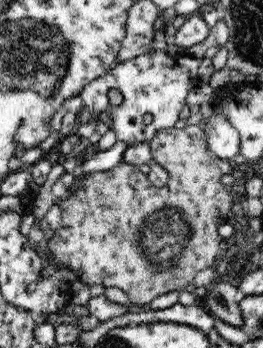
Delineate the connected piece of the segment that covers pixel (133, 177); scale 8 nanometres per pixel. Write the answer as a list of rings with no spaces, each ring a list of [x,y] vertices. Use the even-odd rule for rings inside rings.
[[[186,125],[184,128],[178,128],[176,126],[160,130],[151,138],[149,145],[150,153],[152,153],[152,161],[160,164],[164,170],[167,170],[168,180],[166,185],[159,188],[154,187],[150,184],[146,174],[144,174],[139,167],[124,162],[104,172],[94,171],[86,173],[84,180],[80,182],[80,186],[78,186],[78,190],[76,190],[74,194],[68,194],[62,200],[57,201],[61,208],[60,226],[55,229],[53,238],[48,242],[48,248],[50,252],[52,252],[52,256],[54,256],[56,260],[60,260],[64,267],[72,270],[77,275],[78,284],[102,284],[105,289],[116,286],[116,288],[120,288],[120,290],[123,290],[127,294],[130,301],[141,306],[152,302],[157,296],[174,292],[174,290],[178,292],[186,290],[189,293],[195,294],[198,298],[196,294],[198,287],[194,286],[193,278],[197,275],[197,272],[216,265],[215,261],[217,260],[218,246],[220,246],[222,239],[220,235],[218,235],[216,218],[218,218],[218,216],[225,217],[237,201],[236,195],[232,194],[230,188],[220,181],[222,172],[218,168],[218,164],[216,164],[214,158],[210,156],[205,134],[198,125]]]

